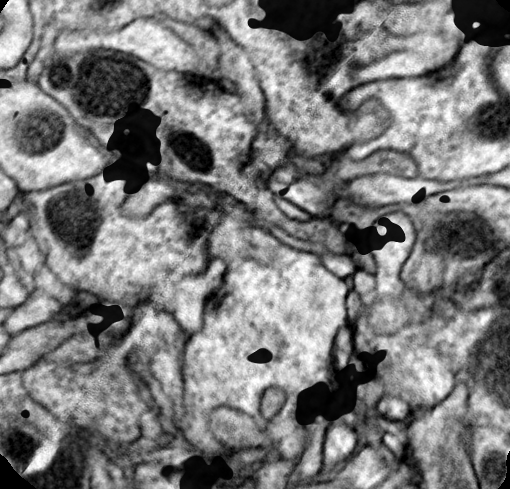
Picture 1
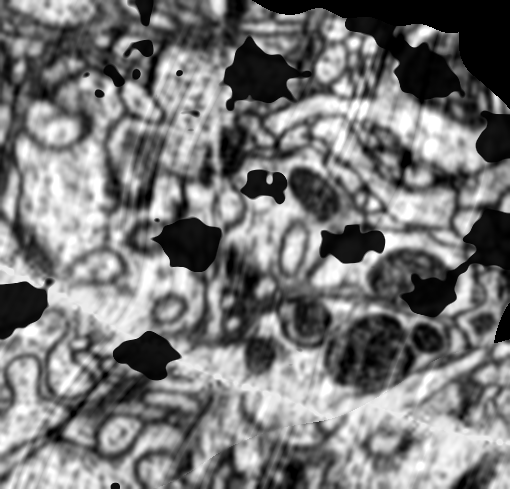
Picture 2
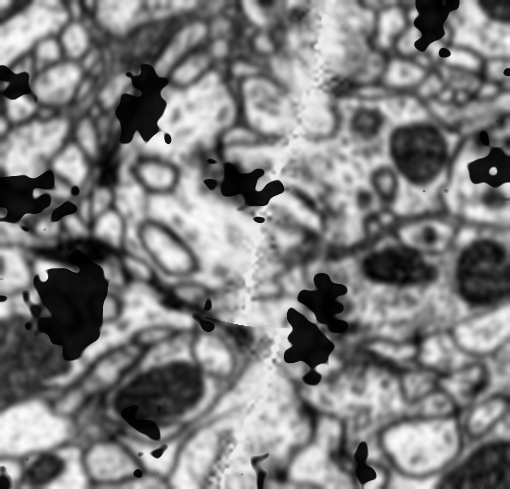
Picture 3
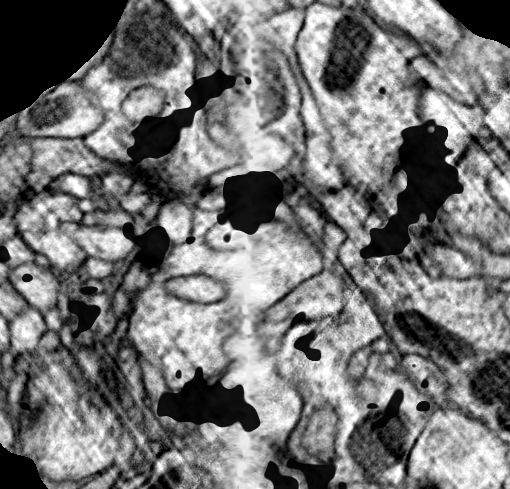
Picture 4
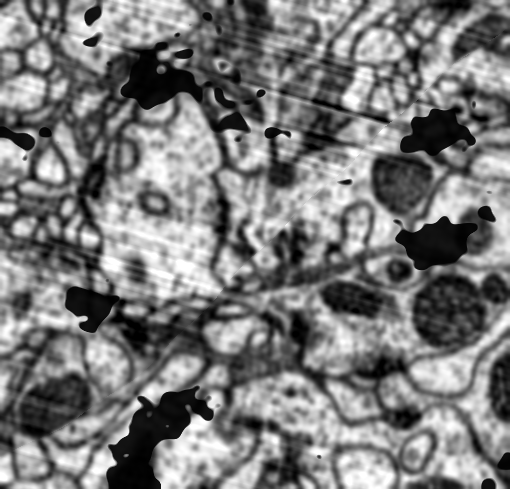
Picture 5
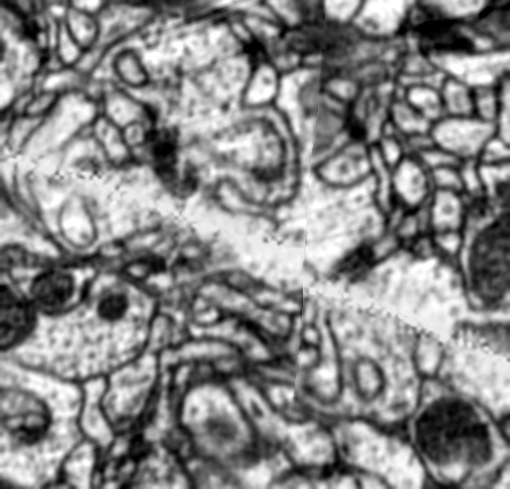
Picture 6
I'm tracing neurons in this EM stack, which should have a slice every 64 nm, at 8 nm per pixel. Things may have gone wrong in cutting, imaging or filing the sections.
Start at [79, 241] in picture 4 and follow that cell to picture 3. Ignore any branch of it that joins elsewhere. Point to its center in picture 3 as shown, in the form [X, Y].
[69, 162]

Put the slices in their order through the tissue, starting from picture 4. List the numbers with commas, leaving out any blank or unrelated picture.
4, 3, 5, 1, 2, 6

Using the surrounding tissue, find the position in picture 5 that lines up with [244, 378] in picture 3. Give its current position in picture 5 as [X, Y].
[166, 365]

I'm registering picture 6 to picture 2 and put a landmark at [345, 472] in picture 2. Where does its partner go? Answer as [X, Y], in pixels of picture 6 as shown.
[71, 440]

